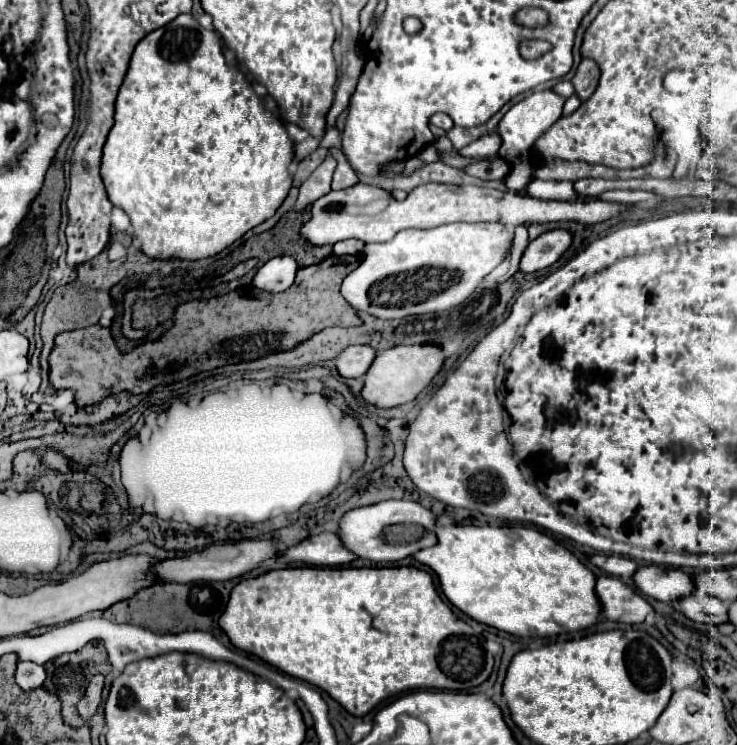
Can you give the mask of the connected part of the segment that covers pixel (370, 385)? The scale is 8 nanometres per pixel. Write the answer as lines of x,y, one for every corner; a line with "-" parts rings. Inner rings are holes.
410,344
410,346
394,346
390,350
384,350
376,356
374,364
370,366
368,374
364,376
364,390
362,398
368,404
380,406
380,408
392,408
406,402
412,402
440,372
444,366
444,352
436,344

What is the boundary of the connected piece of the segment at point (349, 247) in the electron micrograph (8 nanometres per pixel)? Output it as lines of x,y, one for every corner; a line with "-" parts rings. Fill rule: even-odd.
342,240
338,244
334,244
334,254
336,256
344,256
344,254
360,254
364,248
364,244
360,240

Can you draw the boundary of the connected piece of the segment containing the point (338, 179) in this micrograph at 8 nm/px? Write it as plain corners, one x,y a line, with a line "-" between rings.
330,148
328,152
338,160
338,166
336,166
336,172
334,172
334,178
332,178
332,190
342,190
342,188
358,184
360,180
356,176
356,172
352,170
352,166
346,162
346,156
342,154
342,150

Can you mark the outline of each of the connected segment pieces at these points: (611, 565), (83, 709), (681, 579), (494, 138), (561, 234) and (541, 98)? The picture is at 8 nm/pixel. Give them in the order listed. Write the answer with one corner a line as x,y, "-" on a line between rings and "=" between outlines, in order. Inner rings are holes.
594,554
590,556
590,562
598,568
602,568
606,574
616,576
616,578
630,578
634,574
634,570
638,568
638,564
630,558
624,556
614,556
614,554
=
98,674
90,680
90,684
86,689
83,697
78,702
78,712
82,718
92,718
92,714
96,712
96,708
99,707
102,698
102,690
104,686
104,676
=
644,564
636,570
632,582
636,590
642,592
644,596
668,604
692,592
692,576
672,566
=
498,134
482,136
480,140
464,146
458,151
460,156
468,158
484,158
486,156
496,156
498,154
=
556,228
556,230
540,234
536,240
530,242
530,246
526,246
522,260
520,260
520,270
536,272
554,264
570,244
572,244
570,230
=
552,90
534,92
528,98
514,104
498,124
498,134
502,138
500,156
510,162
516,162
522,156
526,156
532,150
536,138
540,138
562,116
562,106
564,106
564,100
558,94
554,94

